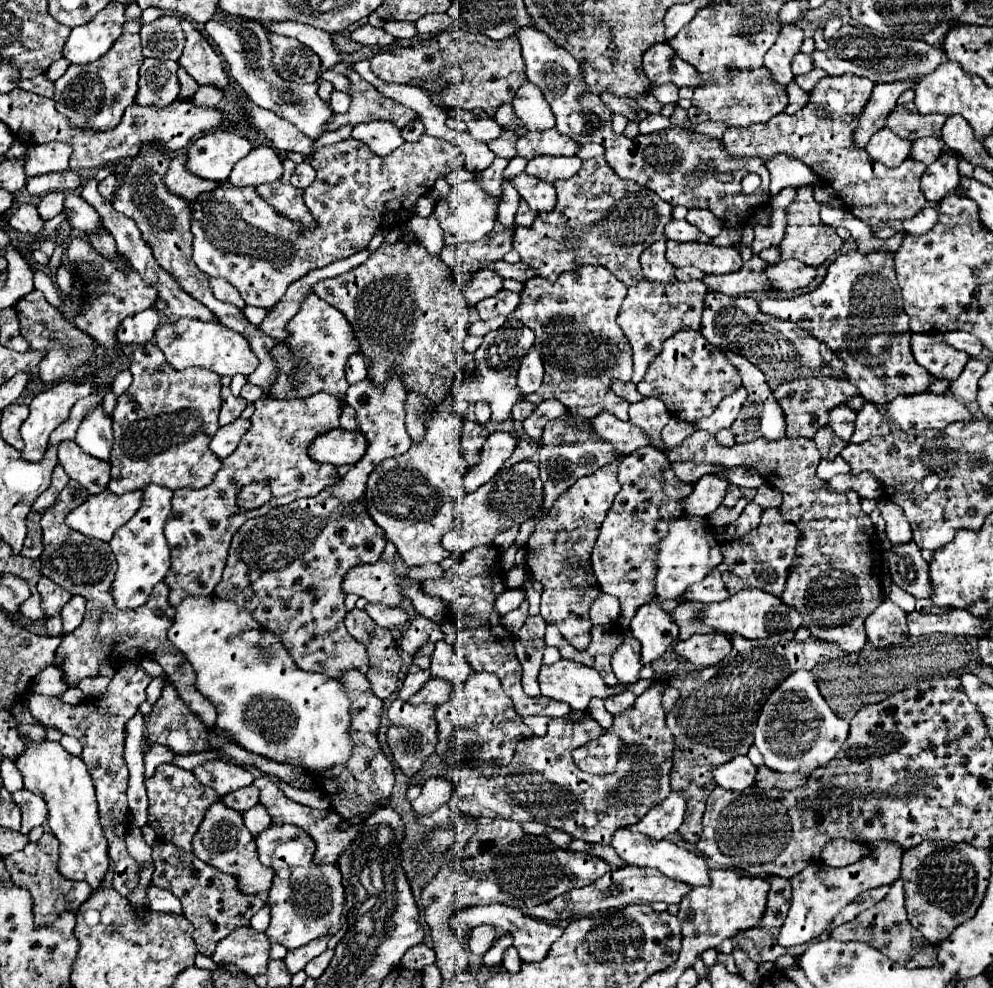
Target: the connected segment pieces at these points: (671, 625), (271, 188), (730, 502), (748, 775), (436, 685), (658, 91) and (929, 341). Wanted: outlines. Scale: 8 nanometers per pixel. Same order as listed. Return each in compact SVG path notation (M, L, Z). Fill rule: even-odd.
M655 600L649 604L643 604L631 624L631 632L641 642L641 664L647 666L653 660L657 660L679 636L677 624L671 620L671 616L661 610Z
M283 160L283 176L273 182L273 184L263 184L259 186L259 196L267 200L267 204L271 204L275 210L279 210L283 216L295 220L295 222L301 222L305 224L307 228L309 226L315 226L315 220L311 218L307 206L303 204L303 190L295 188L289 178L295 170L295 162L293 160Z
M729 484L729 486L727 486L727 492L725 492L723 506L733 508L733 506L735 506L735 502L739 500L739 496L741 496L741 488L739 488L739 486L735 486L735 484Z
M737 756L723 766L713 768L713 780L725 790L745 790L755 782L755 766L747 756Z
M429 678L427 684L415 696L409 698L409 702L411 704L423 704L423 702L439 704L439 702L445 702L449 694L451 694L451 686L447 684L447 680L443 680L443 678Z
M663 84L663 86L657 86L655 90L649 90L661 104L677 104L679 100L679 88L677 86L671 86L671 84Z
M913 334L911 348L915 360L937 378L955 380L969 360L967 352L943 346L943 342L935 342L935 336L931 334Z

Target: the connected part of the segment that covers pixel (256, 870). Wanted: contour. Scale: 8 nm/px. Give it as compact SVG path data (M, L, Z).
M215 802L207 810L207 814L205 814L203 822L199 824L199 830L193 838L193 854L199 860L207 862L209 866L217 868L219 872L235 876L235 880L239 882L239 890L243 890L245 894L261 894L271 888L275 872L269 866L263 866L259 862L255 840L251 836L251 832L247 830L247 826L243 824L243 816L237 810L223 806L223 802Z

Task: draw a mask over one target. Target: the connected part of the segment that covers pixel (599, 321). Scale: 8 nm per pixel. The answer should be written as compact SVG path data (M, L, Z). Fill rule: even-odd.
M581 266L573 272L571 270L563 272L555 282L541 278L529 278L527 282L523 282L523 290L519 292L521 302L515 308L513 316L535 332L535 348L543 354L543 362L545 362L543 384L535 394L527 396L529 402L539 404L547 398L555 398L563 402L573 416L593 418L599 410L611 410L611 414L615 414L617 418L627 420L629 402L611 394L607 386L611 378L619 378L623 382L631 380L631 370L633 370L631 346L615 322L625 294L627 294L627 286L619 282L609 270L605 270L605 266Z

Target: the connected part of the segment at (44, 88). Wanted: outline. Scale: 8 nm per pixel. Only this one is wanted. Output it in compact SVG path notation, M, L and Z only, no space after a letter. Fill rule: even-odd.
M45 74L29 78L29 80L21 80L19 88L27 90L27 92L33 92L33 94L39 94L39 96L53 98L53 82Z

